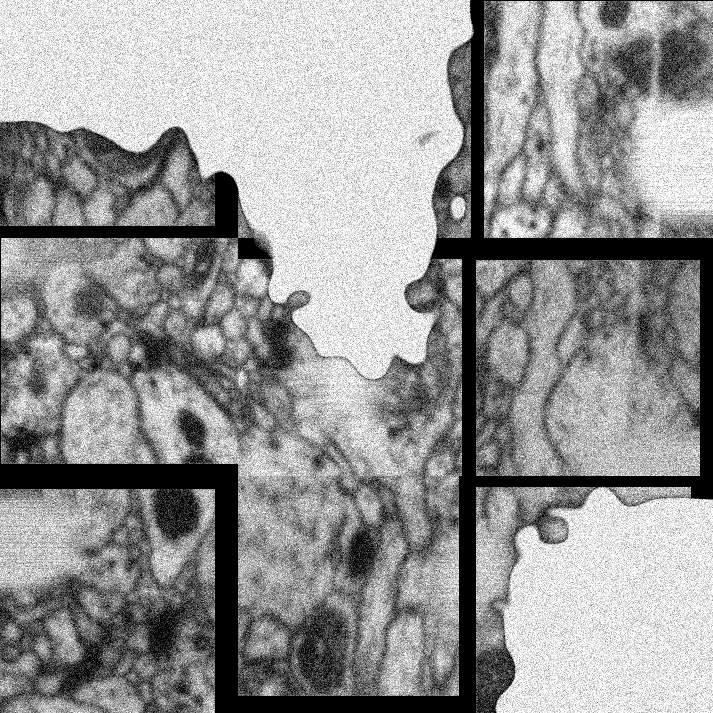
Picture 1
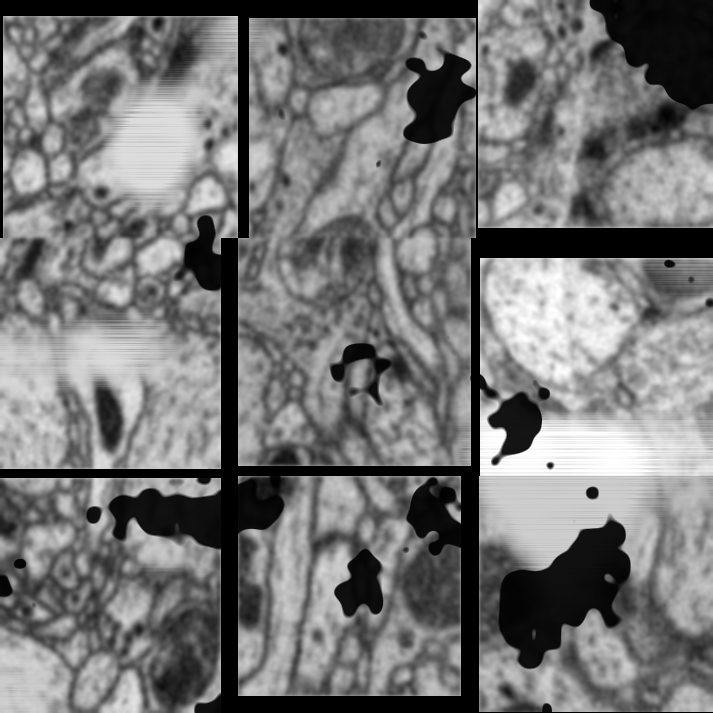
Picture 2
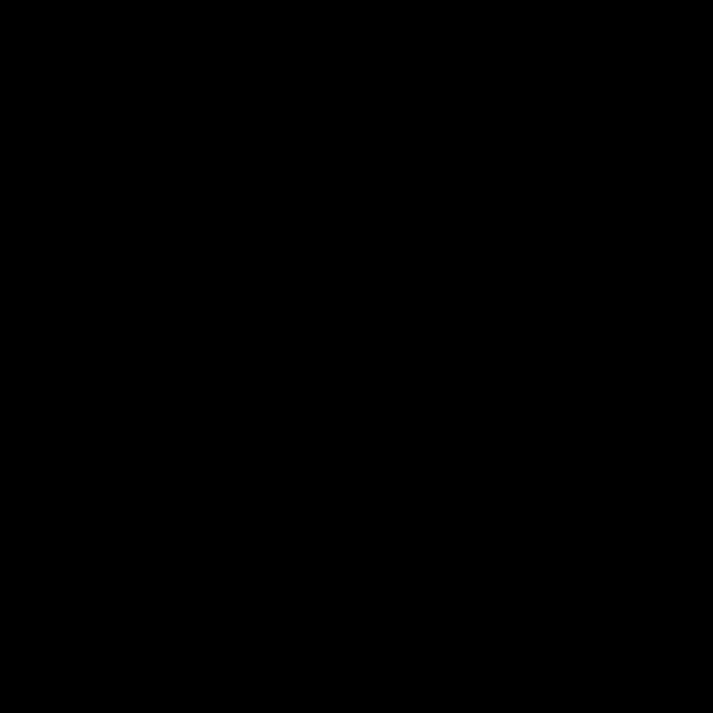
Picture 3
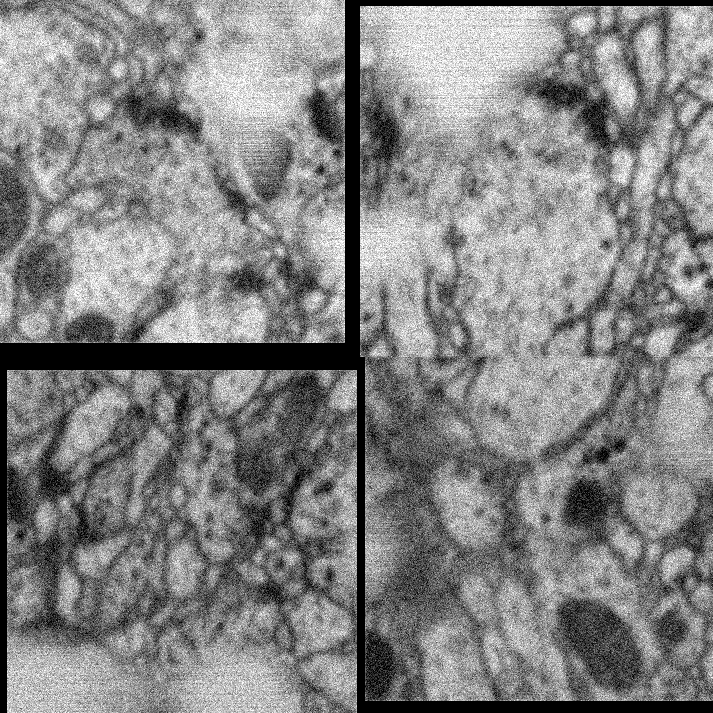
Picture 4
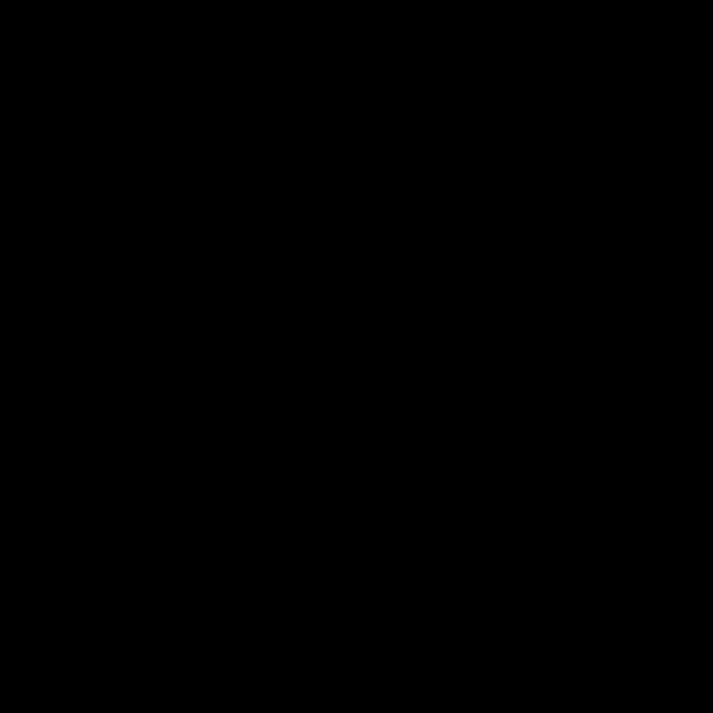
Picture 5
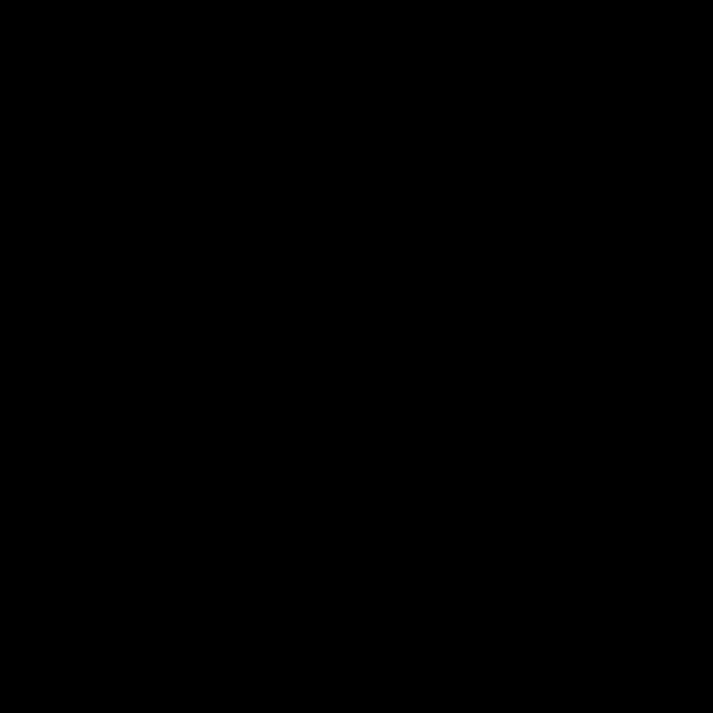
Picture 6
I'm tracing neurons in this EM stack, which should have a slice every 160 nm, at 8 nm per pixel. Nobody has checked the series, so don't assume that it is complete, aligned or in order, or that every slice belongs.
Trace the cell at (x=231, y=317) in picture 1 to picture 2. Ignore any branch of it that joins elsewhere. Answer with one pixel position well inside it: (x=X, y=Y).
(x=152, y=258)

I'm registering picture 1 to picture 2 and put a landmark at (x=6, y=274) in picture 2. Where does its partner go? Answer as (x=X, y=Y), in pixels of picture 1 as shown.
(x=97, y=349)

